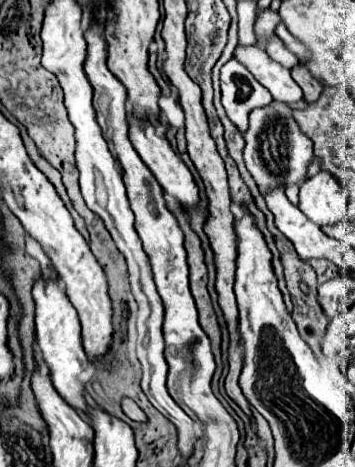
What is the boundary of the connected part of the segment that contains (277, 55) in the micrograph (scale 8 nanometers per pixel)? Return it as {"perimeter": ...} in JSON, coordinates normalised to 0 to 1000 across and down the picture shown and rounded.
{"perimeter":[[[763,77],[763,86],[752,90],[746,111],[758,116],[758,124],[763,124],[763,128],[786,133],[792,141],[803,141],[803,146],[814,146],[814,150],[820,150],[825,141],[837,141],[837,137],[842,137],[837,120],[803,103],[803,94],[797,94],[797,86],[792,86],[786,77]]]}

